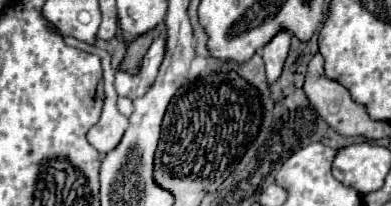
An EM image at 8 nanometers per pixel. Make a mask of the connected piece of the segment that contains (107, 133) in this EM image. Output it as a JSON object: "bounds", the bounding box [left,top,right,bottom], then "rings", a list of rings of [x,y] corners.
{"bounds":[53,26,127,154],"rings":[[[53,26],[53,30],[69,44],[69,46],[75,46],[75,48],[81,48],[81,50],[91,50],[93,54],[97,54],[101,58],[101,64],[103,64],[103,80],[105,80],[105,102],[103,102],[103,110],[101,110],[101,116],[99,116],[99,122],[95,126],[91,126],[91,130],[87,132],[87,140],[89,144],[105,154],[109,150],[113,150],[125,128],[127,128],[127,118],[123,114],[119,114],[119,110],[115,108],[115,102],[117,102],[117,92],[113,88],[113,68],[111,68],[111,54],[107,50],[99,50],[97,46],[93,44],[85,44],[85,42],[79,42],[71,36],[65,36],[57,26]]]}

